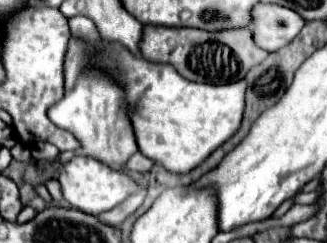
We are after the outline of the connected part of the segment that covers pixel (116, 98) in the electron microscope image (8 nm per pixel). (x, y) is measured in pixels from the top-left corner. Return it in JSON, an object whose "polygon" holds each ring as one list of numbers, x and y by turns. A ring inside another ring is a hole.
{"polygon":[[86,61,76,85,64,93,64,97,54,103,48,109,48,117,54,125,60,129,70,131,82,147,74,153,68,153,70,157,74,155,90,155,94,159,100,159,102,163,110,165,112,169,122,169,124,163,128,161,130,155,138,151,136,137,134,137,134,127,128,117,128,101,126,101,126,89,120,81,116,81,108,69,100,67,94,61]]}

